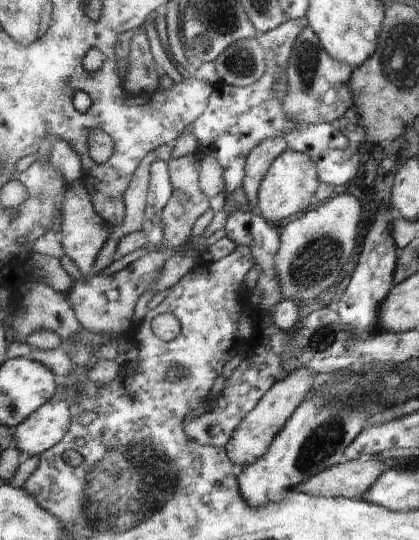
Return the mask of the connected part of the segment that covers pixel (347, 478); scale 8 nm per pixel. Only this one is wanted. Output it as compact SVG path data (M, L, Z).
M358 459L333 465L315 477L308 478L295 492L307 493L318 497L347 497L361 500L386 471L387 462L378 459Z

